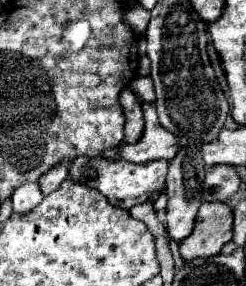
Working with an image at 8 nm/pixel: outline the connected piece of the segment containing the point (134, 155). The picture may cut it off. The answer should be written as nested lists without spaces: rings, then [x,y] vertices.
[[[141,103],[143,113],[145,113],[145,131],[143,137],[129,145],[129,143],[121,143],[119,149],[109,149],[107,153],[101,153],[101,157],[105,159],[125,159],[131,163],[147,163],[147,161],[171,161],[171,157],[175,157],[175,153],[179,151],[179,141],[175,141],[173,133],[169,133],[167,129],[163,129],[163,125],[159,125],[155,107],[151,103]]]

